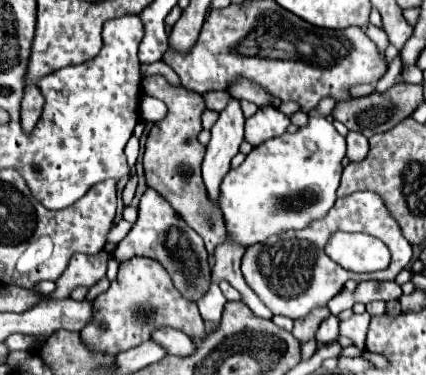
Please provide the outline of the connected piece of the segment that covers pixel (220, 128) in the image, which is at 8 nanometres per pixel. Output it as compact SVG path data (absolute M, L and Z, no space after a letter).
M231 99L227 109L219 113L217 123L211 127L211 141L207 145L201 169L213 205L219 205L221 181L231 169L231 159L239 153L239 145L243 143L243 123L245 117L241 113L239 101Z

